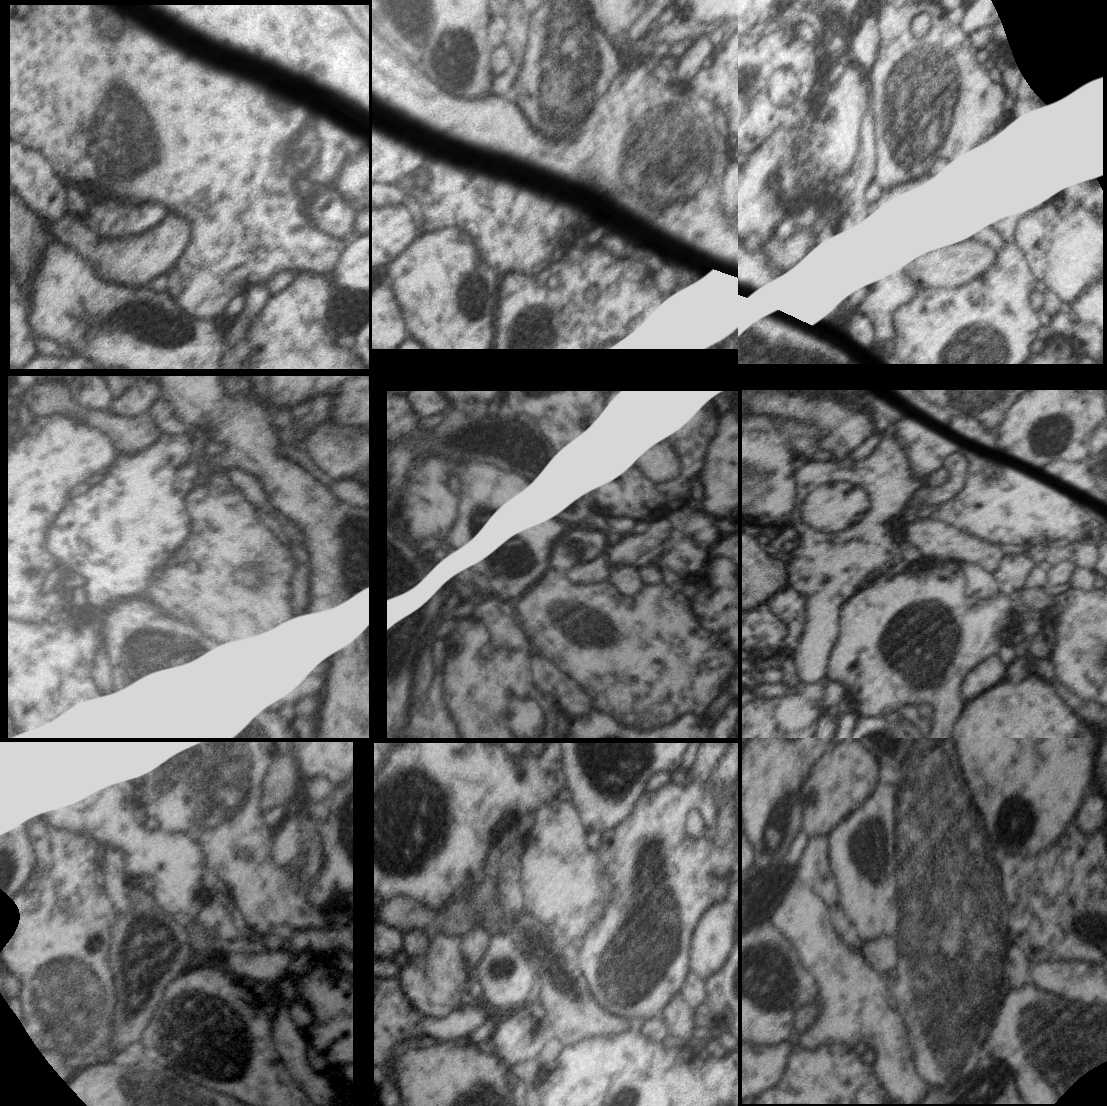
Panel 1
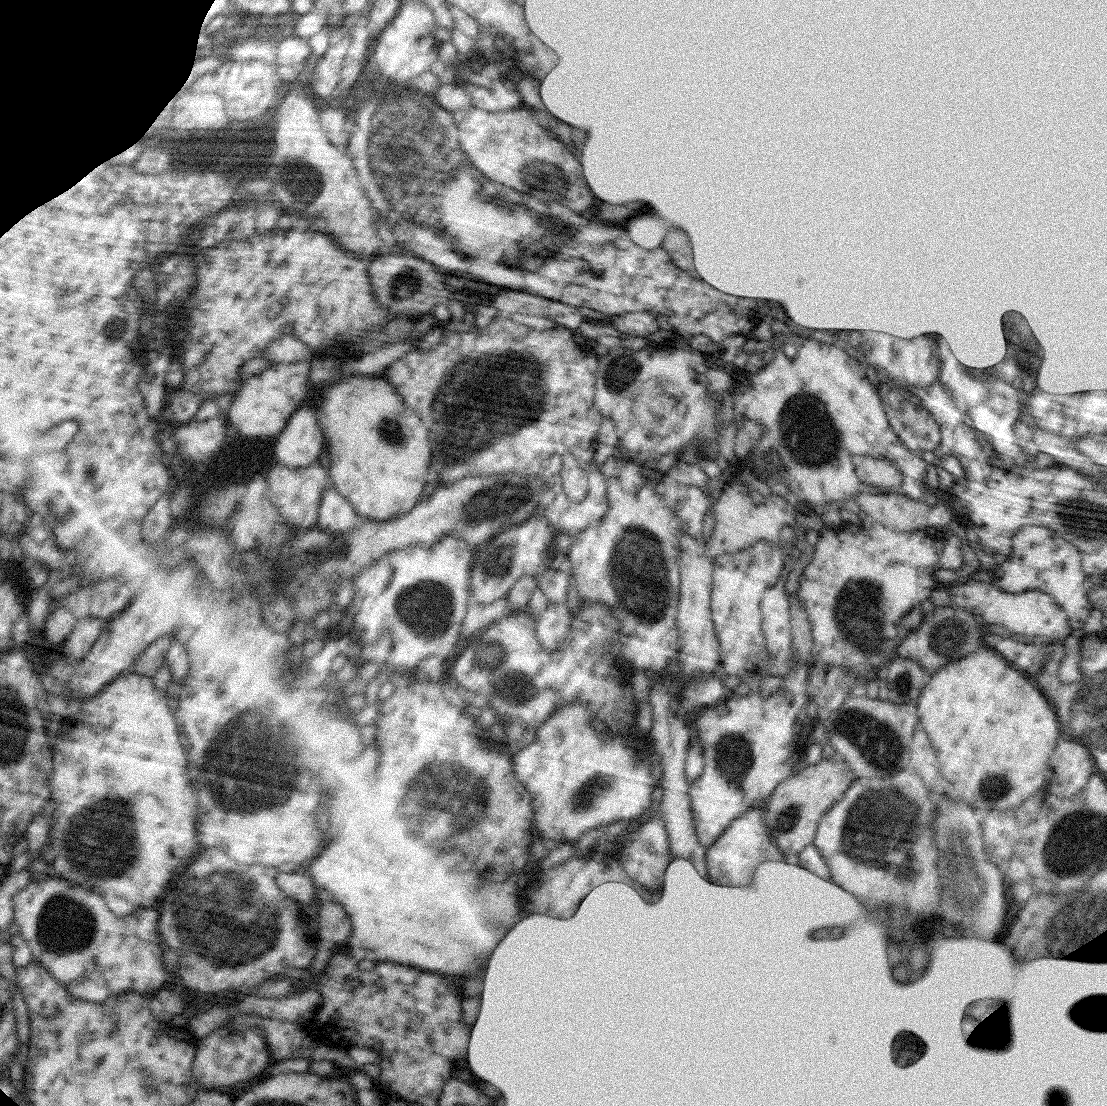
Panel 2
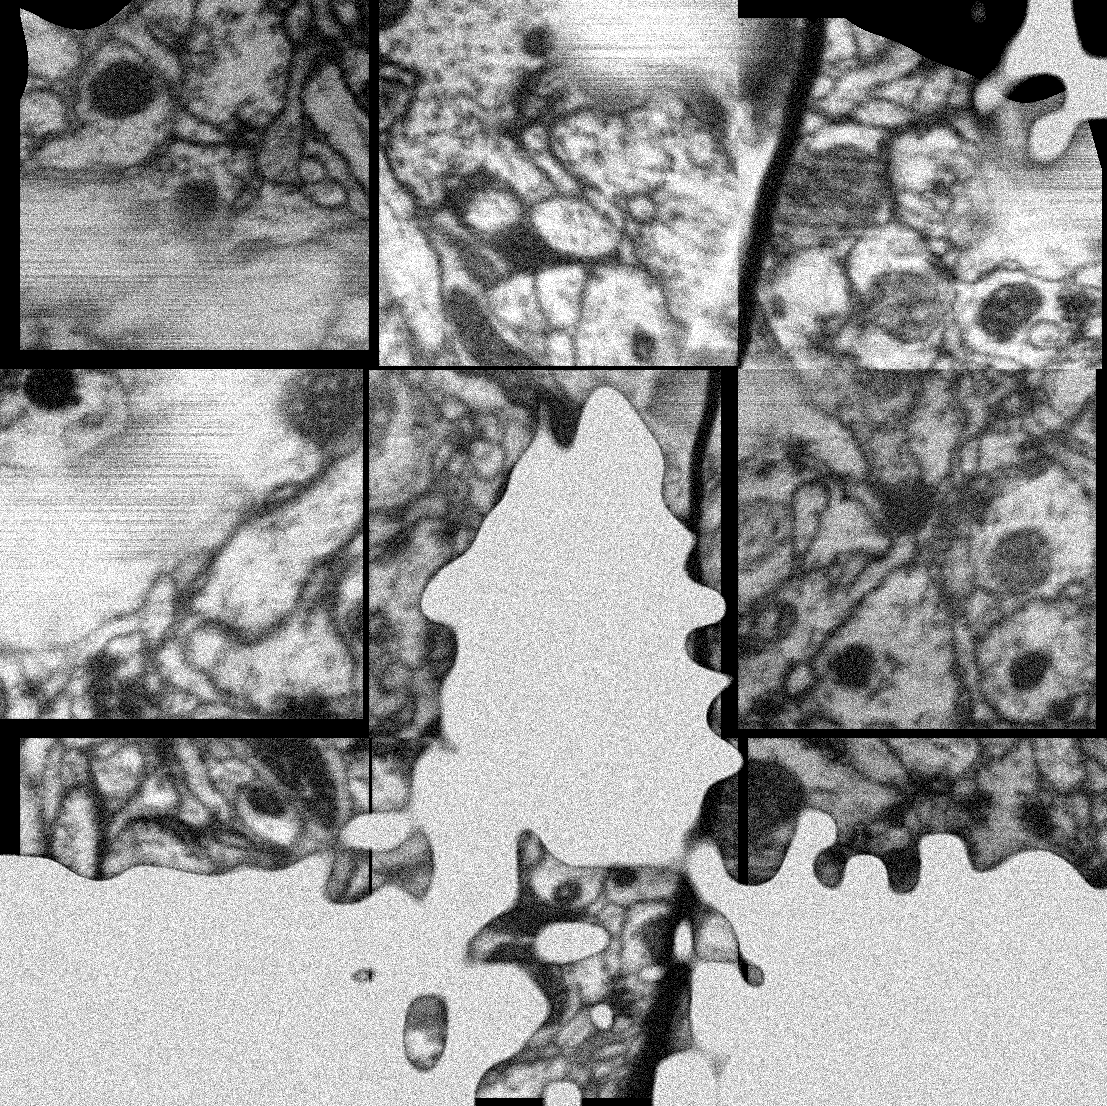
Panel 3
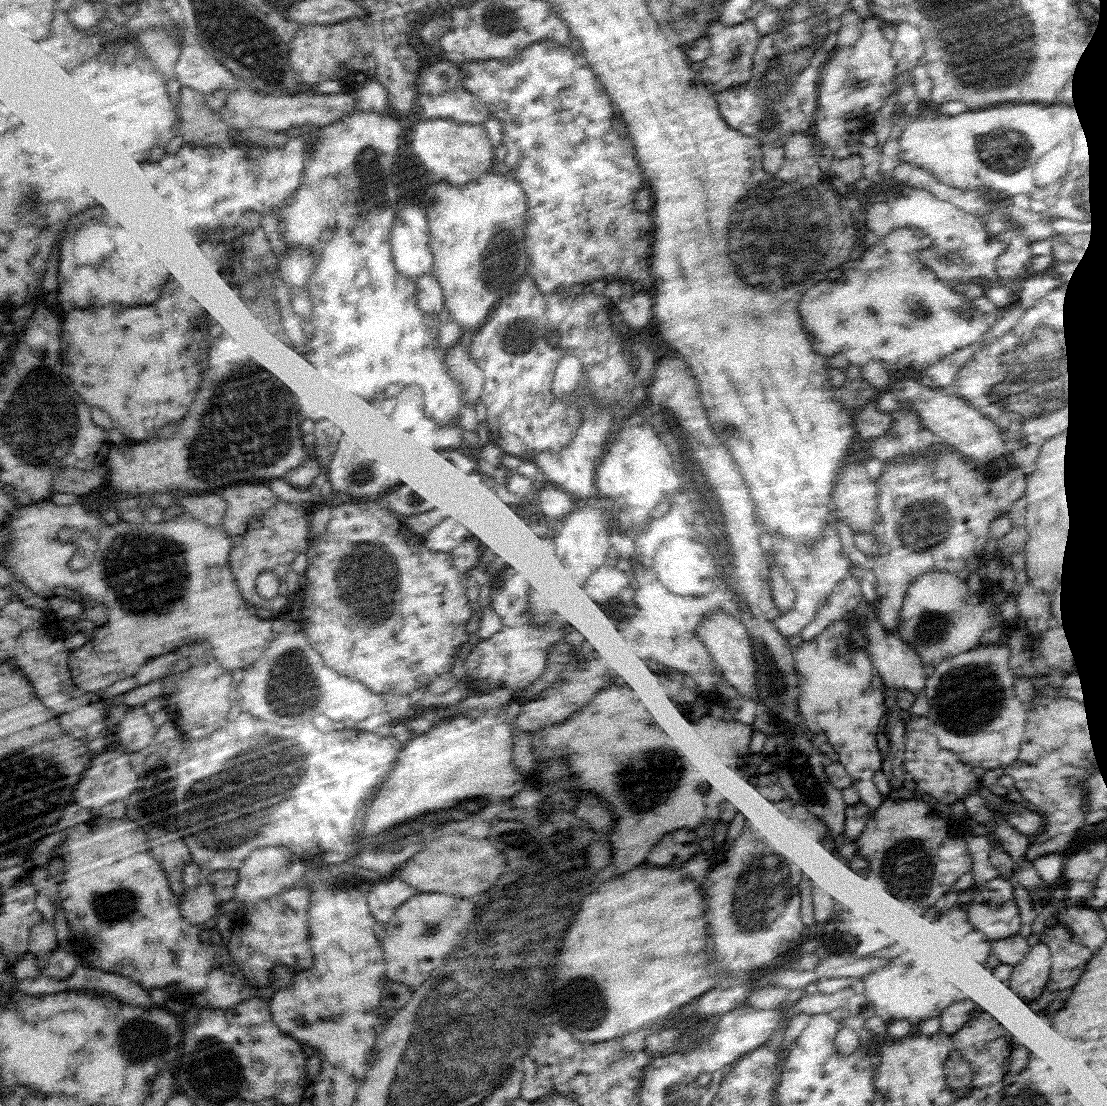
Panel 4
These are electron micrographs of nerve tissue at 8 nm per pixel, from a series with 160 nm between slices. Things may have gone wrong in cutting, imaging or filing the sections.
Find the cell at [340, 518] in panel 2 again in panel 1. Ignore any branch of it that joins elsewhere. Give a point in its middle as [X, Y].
[426, 399]

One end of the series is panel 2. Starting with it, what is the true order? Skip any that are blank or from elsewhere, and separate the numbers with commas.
2, 3, 1, 4

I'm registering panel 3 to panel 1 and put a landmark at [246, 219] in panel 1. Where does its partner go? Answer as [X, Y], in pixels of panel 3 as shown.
[474, 114]

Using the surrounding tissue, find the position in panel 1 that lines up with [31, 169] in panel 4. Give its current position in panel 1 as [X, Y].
[14, 502]

